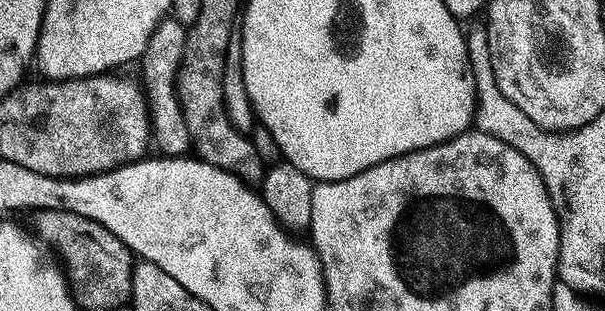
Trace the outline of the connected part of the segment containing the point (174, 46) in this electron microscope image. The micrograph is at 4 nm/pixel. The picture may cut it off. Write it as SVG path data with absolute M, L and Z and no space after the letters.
M168 17L162 19L149 37L149 45L141 60L143 92L147 94L147 111L151 114L151 137L153 147L163 157L183 157L192 150L189 126L186 125L176 83L179 80L179 66L183 64L187 27L181 21Z

